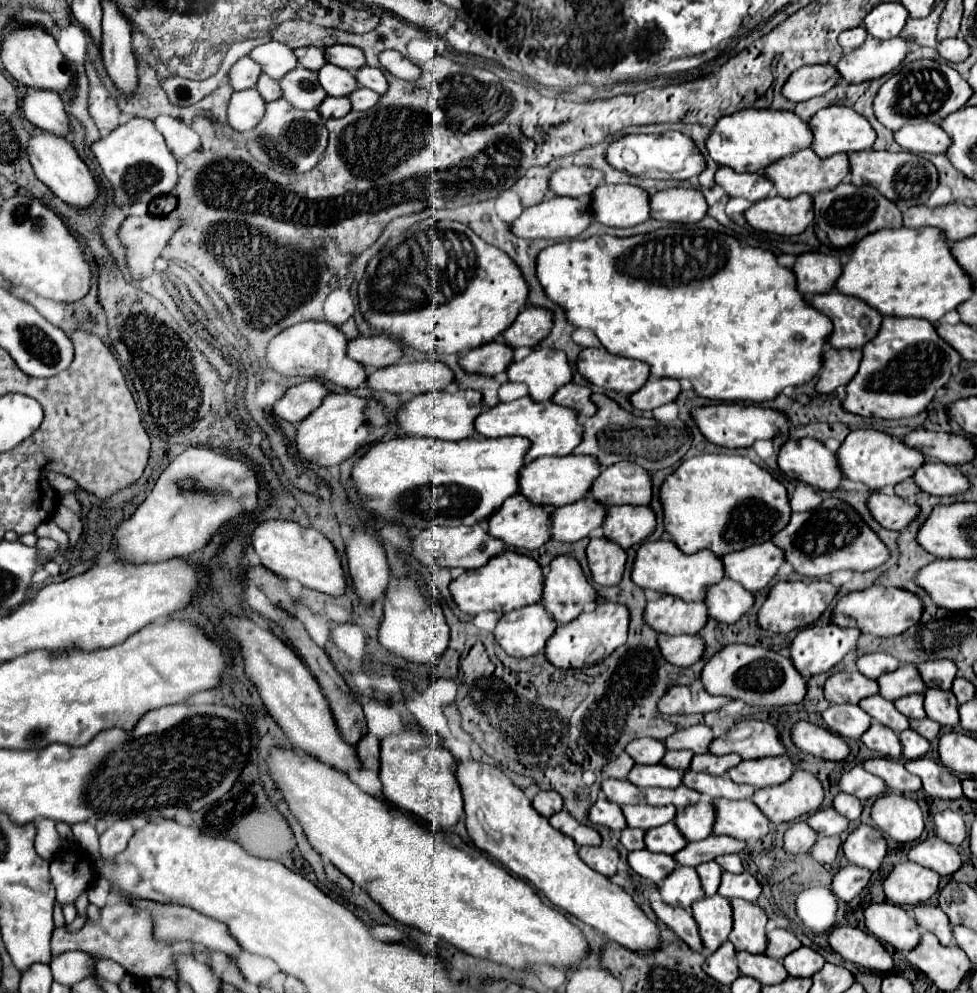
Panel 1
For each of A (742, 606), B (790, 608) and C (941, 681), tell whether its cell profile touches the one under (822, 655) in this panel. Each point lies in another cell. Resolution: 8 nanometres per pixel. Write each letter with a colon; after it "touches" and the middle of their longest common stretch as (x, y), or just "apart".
A: apart
B: touches (805, 627)
C: apart

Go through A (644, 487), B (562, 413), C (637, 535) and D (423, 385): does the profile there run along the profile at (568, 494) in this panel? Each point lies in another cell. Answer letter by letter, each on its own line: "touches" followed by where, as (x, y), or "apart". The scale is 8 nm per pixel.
A: touches (594, 480)
B: touches (549, 456)
C: apart
D: apart

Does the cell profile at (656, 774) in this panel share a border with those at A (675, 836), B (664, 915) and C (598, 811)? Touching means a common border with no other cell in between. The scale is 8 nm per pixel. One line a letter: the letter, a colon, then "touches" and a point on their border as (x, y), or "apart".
A: apart
B: apart
C: apart

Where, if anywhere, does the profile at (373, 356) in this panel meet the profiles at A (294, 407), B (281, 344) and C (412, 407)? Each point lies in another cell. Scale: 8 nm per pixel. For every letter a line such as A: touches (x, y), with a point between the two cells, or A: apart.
A: apart
B: touches (355, 359)
C: apart

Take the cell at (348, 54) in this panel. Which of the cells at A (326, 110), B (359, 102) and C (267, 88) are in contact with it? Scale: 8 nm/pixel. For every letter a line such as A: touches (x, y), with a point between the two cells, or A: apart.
A: apart
B: apart
C: apart

